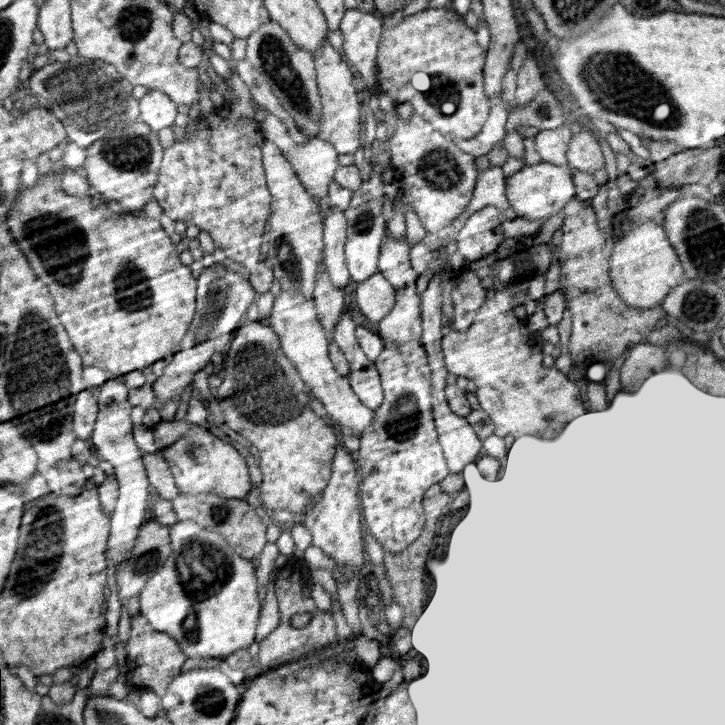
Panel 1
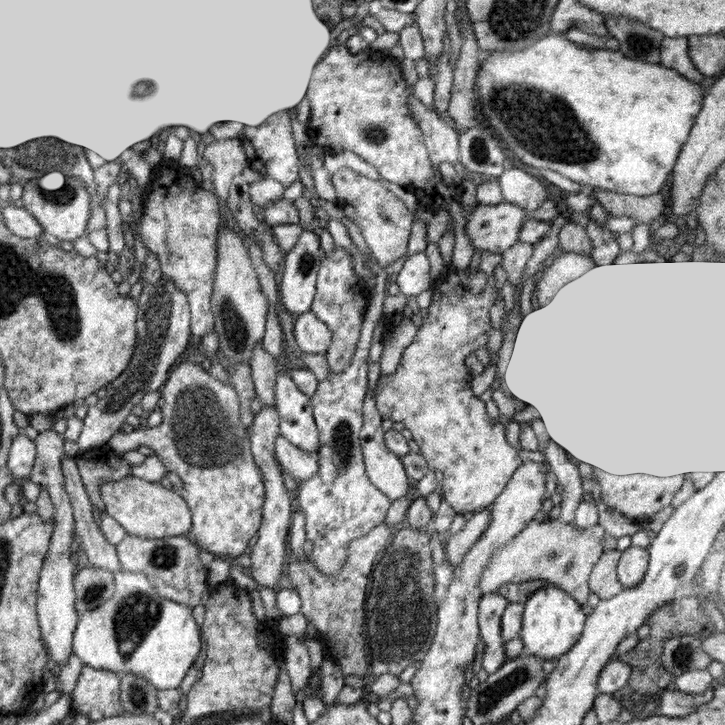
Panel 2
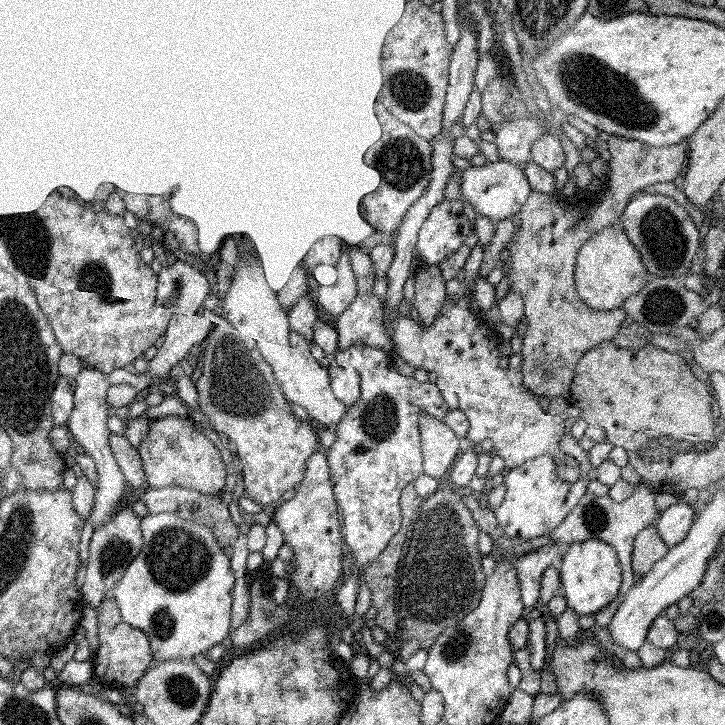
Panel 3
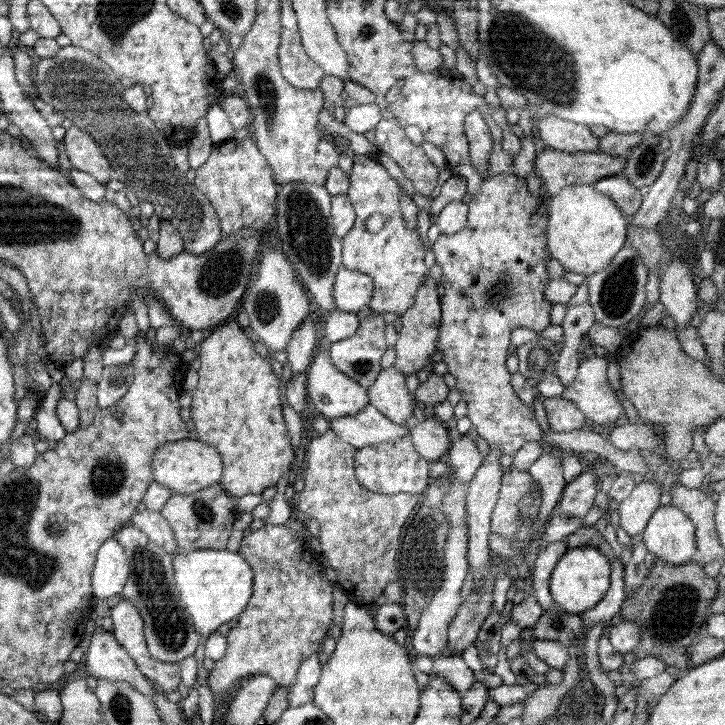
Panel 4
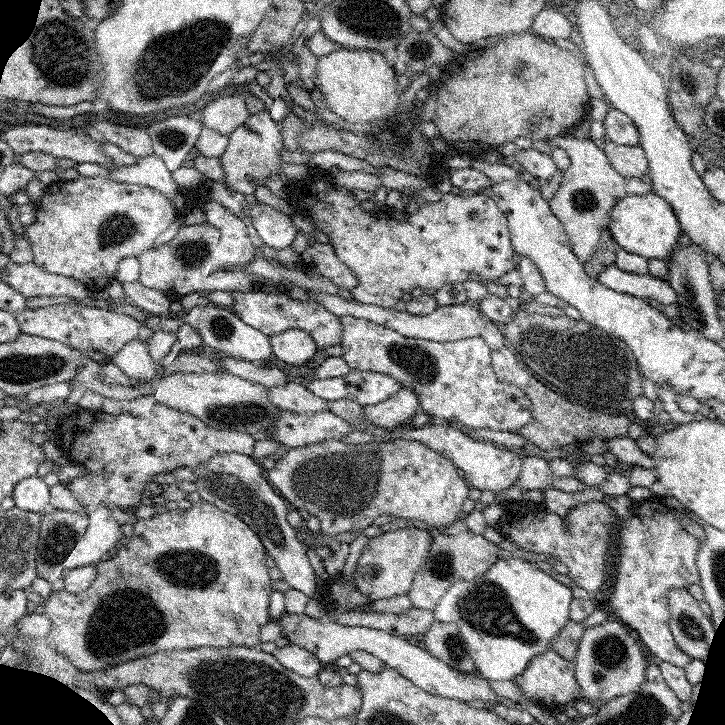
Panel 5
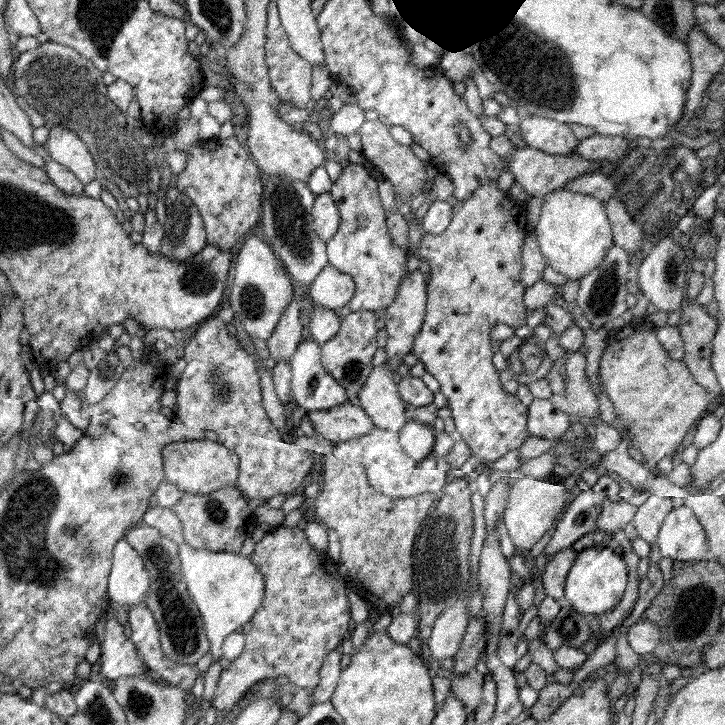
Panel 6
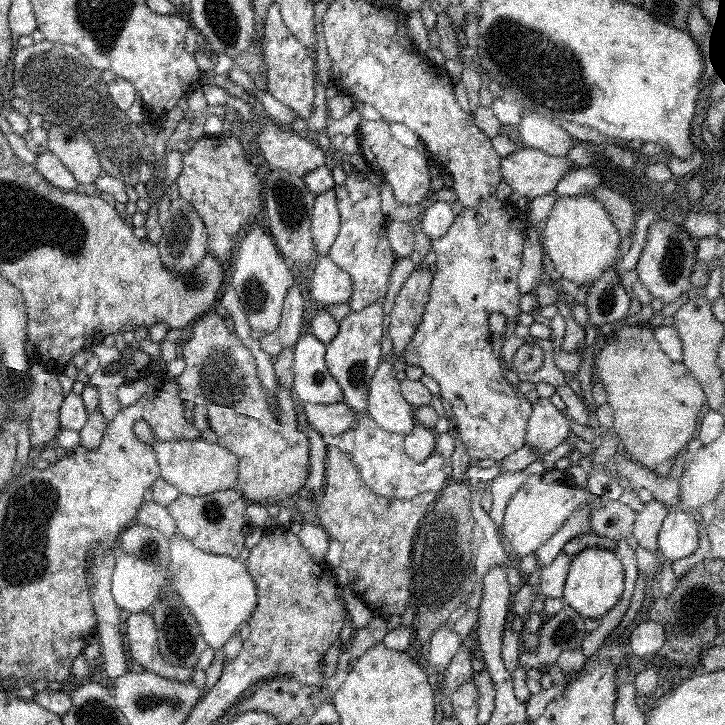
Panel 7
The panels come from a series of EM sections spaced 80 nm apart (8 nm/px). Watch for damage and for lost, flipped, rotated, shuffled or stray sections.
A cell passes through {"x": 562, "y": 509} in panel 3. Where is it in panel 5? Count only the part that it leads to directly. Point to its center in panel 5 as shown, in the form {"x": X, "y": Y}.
{"x": 692, "y": 364}

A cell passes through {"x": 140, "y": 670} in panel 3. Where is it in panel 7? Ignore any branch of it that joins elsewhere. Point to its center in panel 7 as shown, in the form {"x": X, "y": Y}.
{"x": 143, "y": 638}

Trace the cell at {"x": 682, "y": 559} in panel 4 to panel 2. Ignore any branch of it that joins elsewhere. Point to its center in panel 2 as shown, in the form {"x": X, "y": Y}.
{"x": 634, "y": 562}

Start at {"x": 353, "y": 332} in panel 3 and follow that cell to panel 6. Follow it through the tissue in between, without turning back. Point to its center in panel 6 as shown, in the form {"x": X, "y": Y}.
{"x": 366, "y": 252}

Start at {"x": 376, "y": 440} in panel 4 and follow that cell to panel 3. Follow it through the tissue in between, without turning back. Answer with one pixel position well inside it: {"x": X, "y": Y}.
{"x": 261, "y": 326}

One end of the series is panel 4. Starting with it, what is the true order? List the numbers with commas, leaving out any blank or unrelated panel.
4, 6, 7, 2, 5, 1, 3

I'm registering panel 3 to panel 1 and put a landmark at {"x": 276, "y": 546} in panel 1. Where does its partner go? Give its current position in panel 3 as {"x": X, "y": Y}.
{"x": 251, "y": 541}

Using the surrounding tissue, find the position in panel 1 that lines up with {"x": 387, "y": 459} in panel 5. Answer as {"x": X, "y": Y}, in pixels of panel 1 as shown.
{"x": 304, "y": 425}

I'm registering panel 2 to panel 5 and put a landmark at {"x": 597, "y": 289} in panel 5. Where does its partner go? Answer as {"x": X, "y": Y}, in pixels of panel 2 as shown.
{"x": 474, "y": 600}

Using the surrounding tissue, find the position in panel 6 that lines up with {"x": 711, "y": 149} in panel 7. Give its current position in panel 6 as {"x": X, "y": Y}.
{"x": 710, "y": 150}

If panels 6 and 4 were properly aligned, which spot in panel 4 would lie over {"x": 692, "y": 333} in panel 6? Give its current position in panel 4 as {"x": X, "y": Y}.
{"x": 707, "y": 335}

